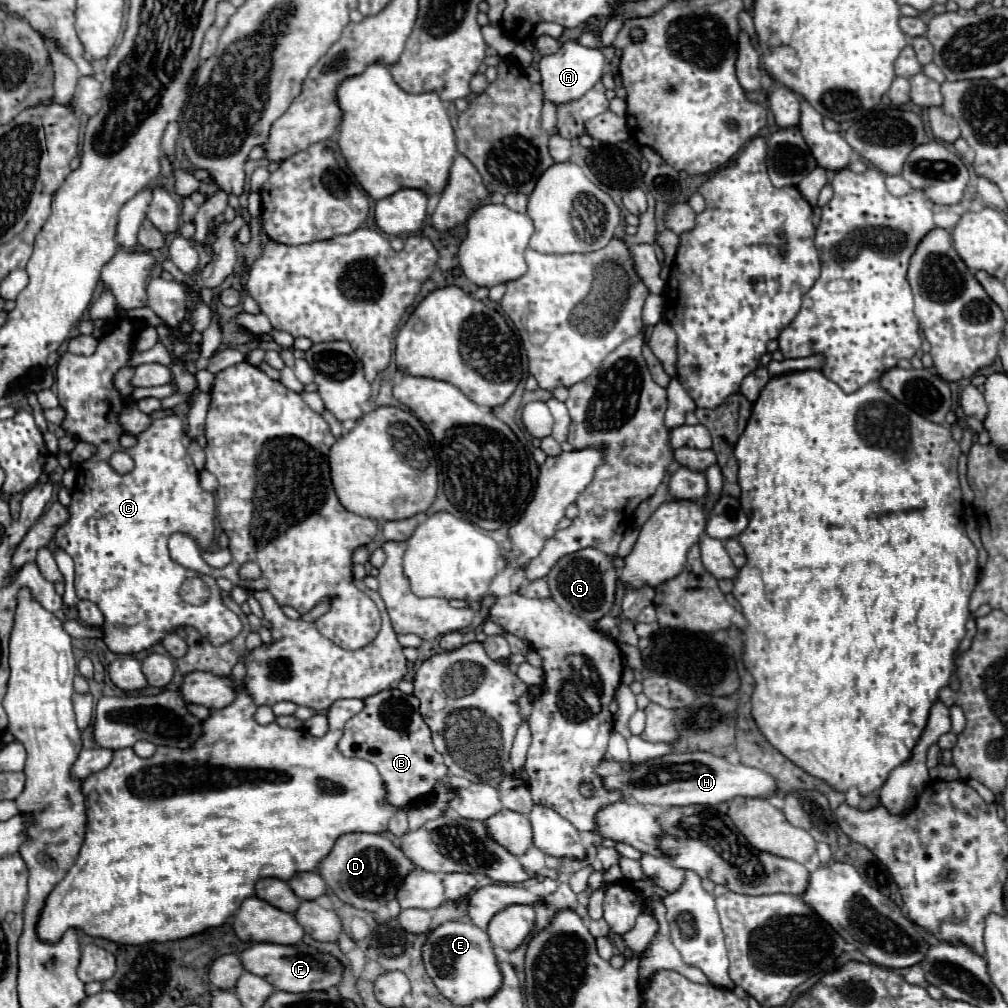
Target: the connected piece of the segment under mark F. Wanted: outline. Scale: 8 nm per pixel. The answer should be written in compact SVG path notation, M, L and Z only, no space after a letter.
M269 942L251 944L239 954L239 960L247 972L265 978L269 984L273 984L275 990L283 990L283 992L327 990L331 986L337 986L341 980L341 964L333 956L321 954L319 950L305 944L297 944L297 946L279 946Z

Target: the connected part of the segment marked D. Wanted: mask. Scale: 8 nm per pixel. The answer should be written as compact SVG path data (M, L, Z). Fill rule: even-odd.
M343 834L337 838L331 852L319 862L317 872L327 886L347 904L377 912L395 898L403 878L413 870L413 862L381 834Z

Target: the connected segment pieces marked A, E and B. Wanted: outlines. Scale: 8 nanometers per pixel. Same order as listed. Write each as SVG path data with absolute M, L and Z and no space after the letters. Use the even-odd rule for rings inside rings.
M565 42L559 52L551 56L543 56L539 62L539 72L541 72L541 86L543 86L543 98L553 102L555 106L579 100L587 90L591 90L603 72L605 56L597 48L585 48L579 42Z
M445 922L445 924L437 926L435 930L431 930L425 944L423 944L423 964L425 964L429 978L437 986L437 990L447 1000L451 1000L453 1004L459 1004L459 1006L473 1004L475 1000L487 1000L501 986L501 974L499 974L499 968L497 968L497 956L493 952L493 944L491 944L487 932L479 930L471 922Z
M397 688L365 698L365 708L345 724L345 732L337 748L347 758L363 758L375 764L387 792L383 804L397 808L425 798L447 776L443 756L433 748L431 730L419 712L419 700Z

